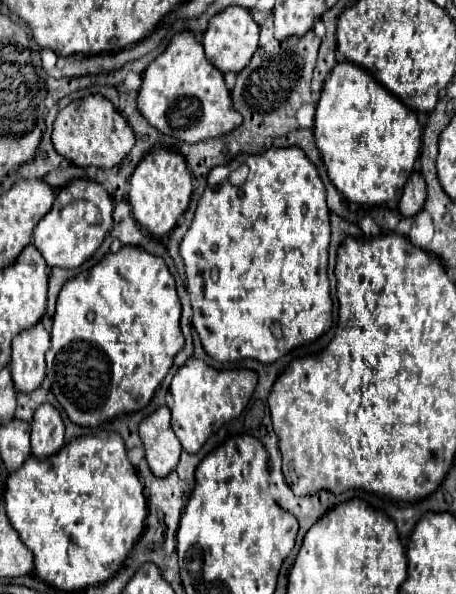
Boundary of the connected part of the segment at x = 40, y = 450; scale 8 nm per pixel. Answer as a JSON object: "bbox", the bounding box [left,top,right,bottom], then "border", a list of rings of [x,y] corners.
{"bbox":[31,404,65,458],"border":[[[41,404],[33,416],[31,448],[33,456],[47,458],[59,452],[65,444],[65,424],[61,414],[51,404]]]}

